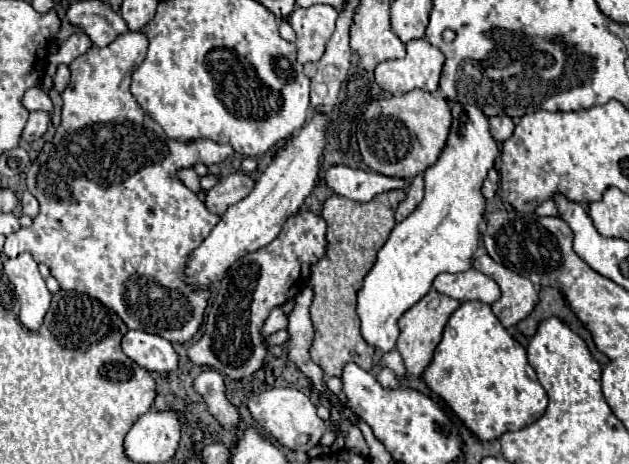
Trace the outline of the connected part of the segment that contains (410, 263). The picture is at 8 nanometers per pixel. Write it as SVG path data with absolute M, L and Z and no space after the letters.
M453 104L453 124L447 138L447 144L439 156L439 160L425 170L425 196L419 202L419 206L403 220L399 222L383 248L377 252L377 260L373 268L363 278L363 286L357 292L357 316L361 320L361 336L369 346L381 352L391 352L395 348L395 342L399 338L397 320L413 306L417 304L429 290L437 274L441 272L465 272L469 270L471 258L479 246L479 224L483 224L485 214L485 196L481 194L483 180L493 168L495 158L499 154L497 142L489 134L489 120L487 116L469 104Z

